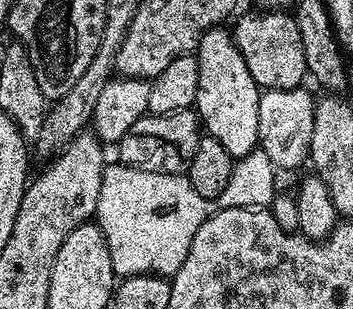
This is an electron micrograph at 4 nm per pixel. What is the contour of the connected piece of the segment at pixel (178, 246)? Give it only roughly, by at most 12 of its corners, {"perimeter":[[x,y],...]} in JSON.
{"perimeter":[[106,166],[114,276],[173,276],[205,203],[184,174]]}

